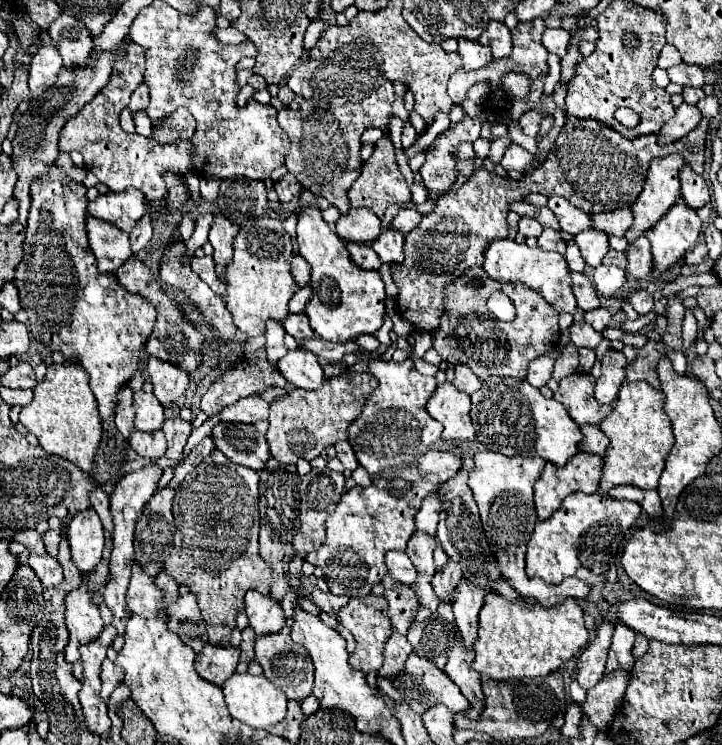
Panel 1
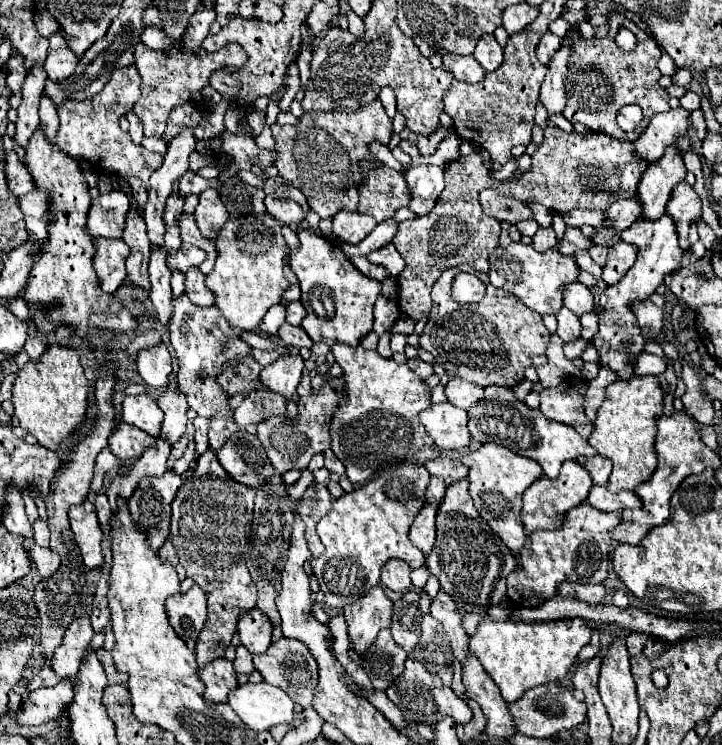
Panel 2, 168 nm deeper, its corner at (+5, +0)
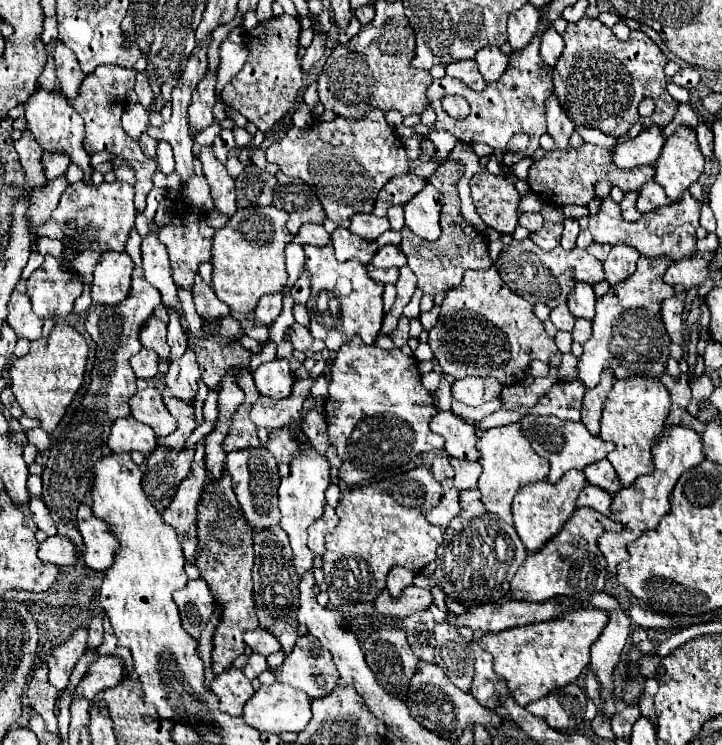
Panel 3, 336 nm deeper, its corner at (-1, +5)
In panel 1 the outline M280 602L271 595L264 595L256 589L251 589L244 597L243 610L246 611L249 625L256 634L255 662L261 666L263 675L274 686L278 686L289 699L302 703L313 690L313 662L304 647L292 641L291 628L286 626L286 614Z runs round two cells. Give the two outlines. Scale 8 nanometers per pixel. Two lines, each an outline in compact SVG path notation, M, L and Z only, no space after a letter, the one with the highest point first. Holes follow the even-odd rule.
M256 589L246 592L243 610L246 611L249 625L254 629L256 637L269 635L286 625L286 614L280 602Z
M283 626L269 635L262 635L255 638L255 662L261 666L263 675L278 686L282 692L289 698L299 703L305 701L305 698L313 690L314 668L310 655L302 645L295 644L291 637L291 628Z

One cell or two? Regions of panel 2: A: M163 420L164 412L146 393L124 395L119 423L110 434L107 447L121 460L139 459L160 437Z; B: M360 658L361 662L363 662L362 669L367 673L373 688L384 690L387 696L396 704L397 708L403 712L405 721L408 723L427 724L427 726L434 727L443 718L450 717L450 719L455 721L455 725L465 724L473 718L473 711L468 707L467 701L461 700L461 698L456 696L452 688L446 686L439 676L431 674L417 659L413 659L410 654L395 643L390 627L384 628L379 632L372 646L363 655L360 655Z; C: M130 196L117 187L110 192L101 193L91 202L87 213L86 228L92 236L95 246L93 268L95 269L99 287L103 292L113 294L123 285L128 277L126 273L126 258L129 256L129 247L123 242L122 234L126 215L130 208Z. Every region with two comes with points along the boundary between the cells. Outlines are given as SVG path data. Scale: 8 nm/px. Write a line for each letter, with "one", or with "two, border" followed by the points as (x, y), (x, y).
A: two, border (119, 420), (121, 419), (136, 425), (156, 438)
B: two, border (410, 656), (404, 662), (404, 669), (386, 690)
C: two, border (121, 239), (102, 236), (94, 241)

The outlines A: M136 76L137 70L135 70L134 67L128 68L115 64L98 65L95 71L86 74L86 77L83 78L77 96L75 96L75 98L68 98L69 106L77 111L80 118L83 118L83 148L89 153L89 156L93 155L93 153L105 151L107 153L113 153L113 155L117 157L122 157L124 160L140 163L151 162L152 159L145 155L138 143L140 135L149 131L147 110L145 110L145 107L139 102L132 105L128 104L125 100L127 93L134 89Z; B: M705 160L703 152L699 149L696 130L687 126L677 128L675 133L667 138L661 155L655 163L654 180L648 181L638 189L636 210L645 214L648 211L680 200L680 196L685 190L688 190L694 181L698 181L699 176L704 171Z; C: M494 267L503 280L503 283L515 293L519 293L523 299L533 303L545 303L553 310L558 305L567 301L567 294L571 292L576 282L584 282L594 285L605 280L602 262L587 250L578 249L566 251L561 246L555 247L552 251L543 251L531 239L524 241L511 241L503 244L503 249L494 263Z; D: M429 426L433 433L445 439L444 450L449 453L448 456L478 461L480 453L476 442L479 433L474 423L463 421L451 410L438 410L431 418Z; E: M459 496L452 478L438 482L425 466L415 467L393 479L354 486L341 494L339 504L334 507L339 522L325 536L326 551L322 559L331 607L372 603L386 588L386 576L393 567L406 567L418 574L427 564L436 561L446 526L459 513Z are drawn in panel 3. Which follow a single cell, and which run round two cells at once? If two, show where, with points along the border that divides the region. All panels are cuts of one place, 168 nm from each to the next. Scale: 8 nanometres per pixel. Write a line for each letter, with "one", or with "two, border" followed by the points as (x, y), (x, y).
A: two, border (128, 104), (120, 116), (121, 125), (131, 137), (137, 140)
B: two, border (654, 179), (666, 196), (673, 201)
C: one
D: one
E: two, border (440, 482), (442, 494), (438, 502), (424, 516), (430, 524), (445, 527)

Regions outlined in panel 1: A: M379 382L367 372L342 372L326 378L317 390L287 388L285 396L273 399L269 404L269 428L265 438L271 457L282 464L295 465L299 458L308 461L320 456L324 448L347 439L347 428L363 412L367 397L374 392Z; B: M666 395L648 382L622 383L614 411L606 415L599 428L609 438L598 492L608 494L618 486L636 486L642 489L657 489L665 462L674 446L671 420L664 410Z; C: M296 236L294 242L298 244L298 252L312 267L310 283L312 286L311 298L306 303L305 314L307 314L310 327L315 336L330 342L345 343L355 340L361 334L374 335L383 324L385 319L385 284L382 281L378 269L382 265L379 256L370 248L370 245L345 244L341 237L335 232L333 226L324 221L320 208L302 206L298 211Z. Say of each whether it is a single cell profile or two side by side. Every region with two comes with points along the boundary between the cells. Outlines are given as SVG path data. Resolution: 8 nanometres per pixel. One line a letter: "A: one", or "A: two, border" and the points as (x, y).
A: one
B: one
C: two, border (346, 244), (350, 258), (359, 267), (375, 269), (377, 271)

